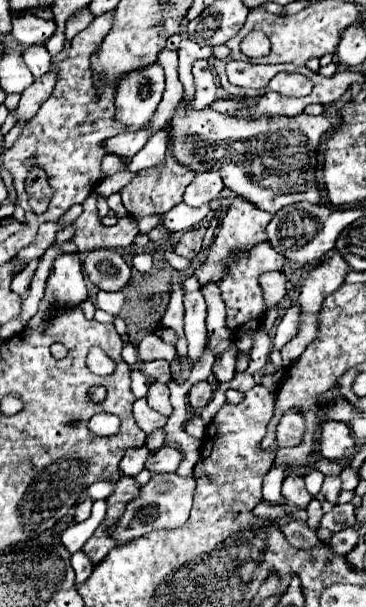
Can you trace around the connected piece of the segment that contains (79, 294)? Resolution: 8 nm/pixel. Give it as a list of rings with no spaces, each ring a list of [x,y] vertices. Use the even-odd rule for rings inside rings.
[[[61,253],[53,261],[53,269],[47,281],[45,297],[39,305],[39,313],[29,321],[27,327],[41,327],[45,323],[47,307],[51,303],[61,305],[79,305],[87,297],[85,281],[83,281],[83,267],[77,253]]]

